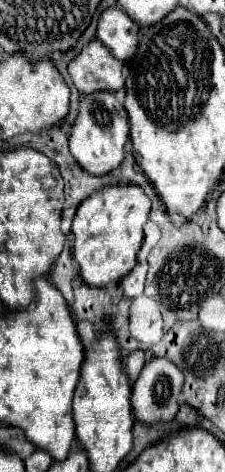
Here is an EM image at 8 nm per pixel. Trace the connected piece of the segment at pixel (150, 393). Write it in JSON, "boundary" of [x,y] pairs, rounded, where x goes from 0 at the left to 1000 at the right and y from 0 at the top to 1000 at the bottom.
{"boundary":[[[680,756],[662,769],[644,769],[618,803],[591,811],[591,824],[582,824],[582,862],[591,862],[600,888],[644,900],[769,892],[796,871],[804,824],[813,824],[804,782],[787,782],[787,773],[769,773],[769,765],[733,756]]]}

